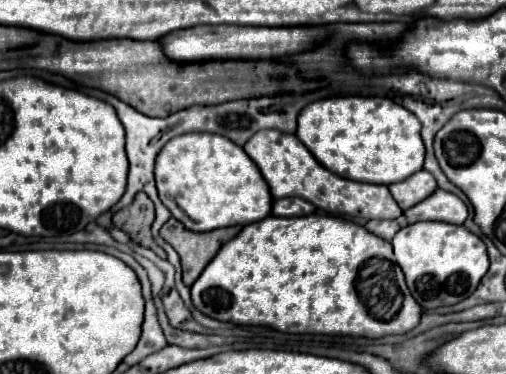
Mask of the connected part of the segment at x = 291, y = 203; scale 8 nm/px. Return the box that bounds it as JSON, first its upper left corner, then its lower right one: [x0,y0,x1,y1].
[272,198,316,216]

